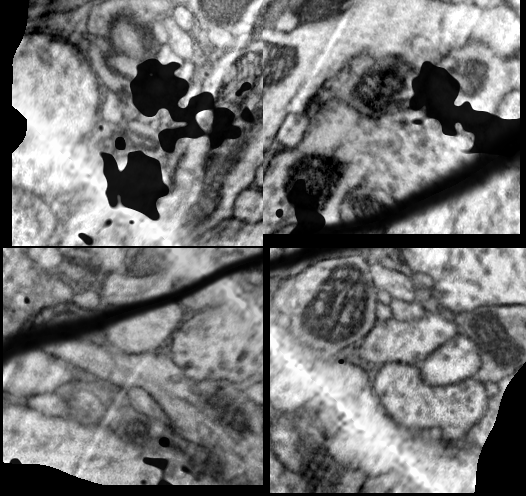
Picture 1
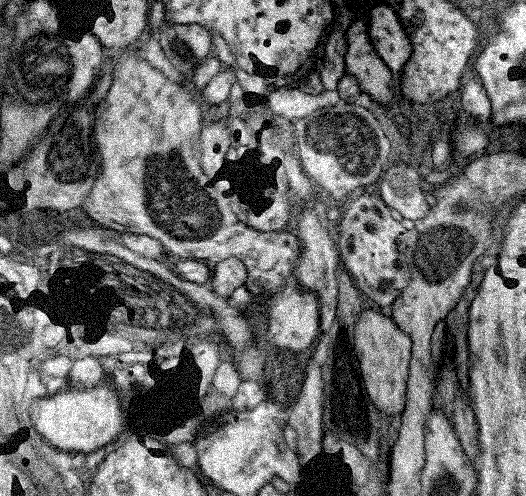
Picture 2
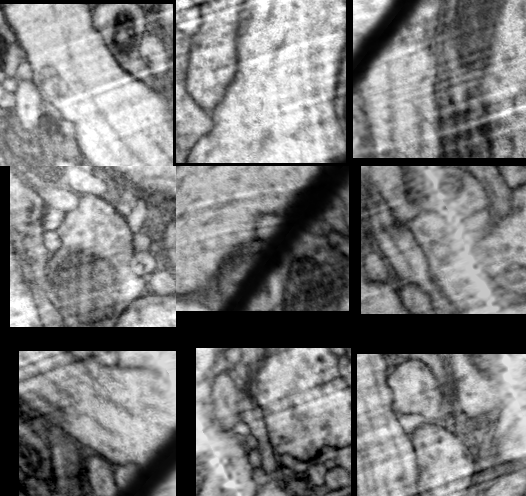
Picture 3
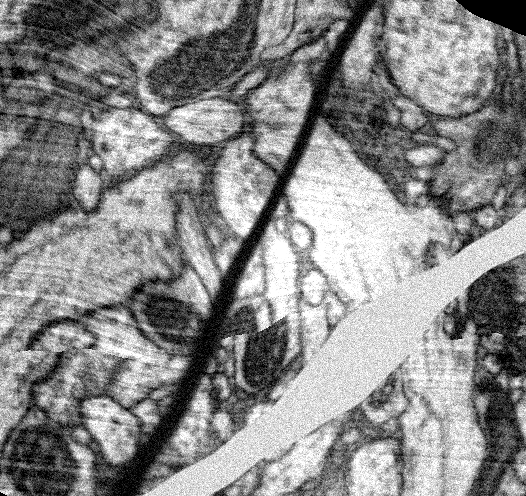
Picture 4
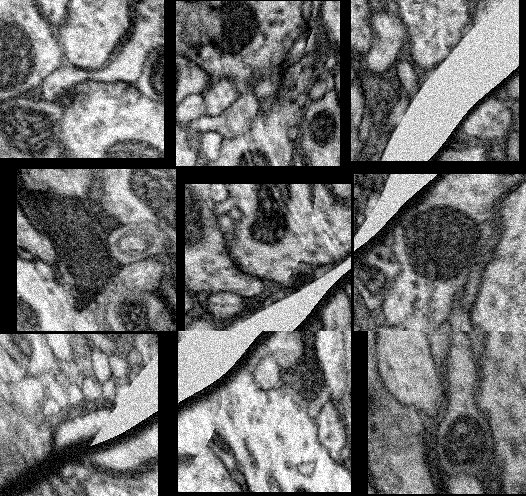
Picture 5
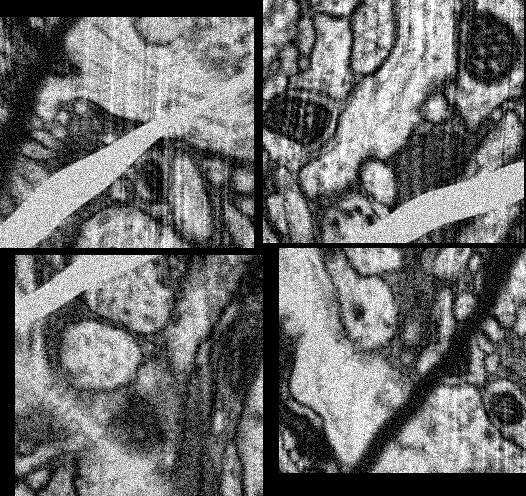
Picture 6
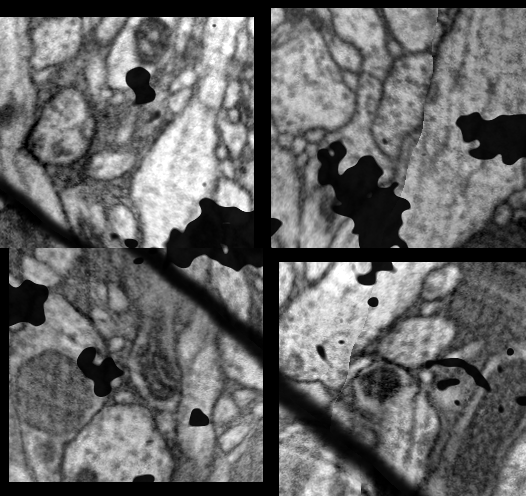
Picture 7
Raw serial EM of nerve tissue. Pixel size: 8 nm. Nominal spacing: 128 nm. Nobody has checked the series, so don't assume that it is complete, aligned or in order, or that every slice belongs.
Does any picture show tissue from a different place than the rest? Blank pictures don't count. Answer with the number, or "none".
none

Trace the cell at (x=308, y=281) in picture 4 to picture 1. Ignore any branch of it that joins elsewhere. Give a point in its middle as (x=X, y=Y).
(x=291, y=131)

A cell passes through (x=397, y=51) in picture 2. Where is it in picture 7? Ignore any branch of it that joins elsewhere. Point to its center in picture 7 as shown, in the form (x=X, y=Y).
(x=356, y=19)

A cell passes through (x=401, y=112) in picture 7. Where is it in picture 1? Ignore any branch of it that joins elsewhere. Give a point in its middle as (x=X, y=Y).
(x=455, y=410)

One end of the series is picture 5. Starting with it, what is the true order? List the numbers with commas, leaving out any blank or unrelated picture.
5, 2, 1, 6, 4, 3, 7

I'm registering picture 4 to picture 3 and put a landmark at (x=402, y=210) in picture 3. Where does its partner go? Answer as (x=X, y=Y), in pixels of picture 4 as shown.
(x=263, y=283)

